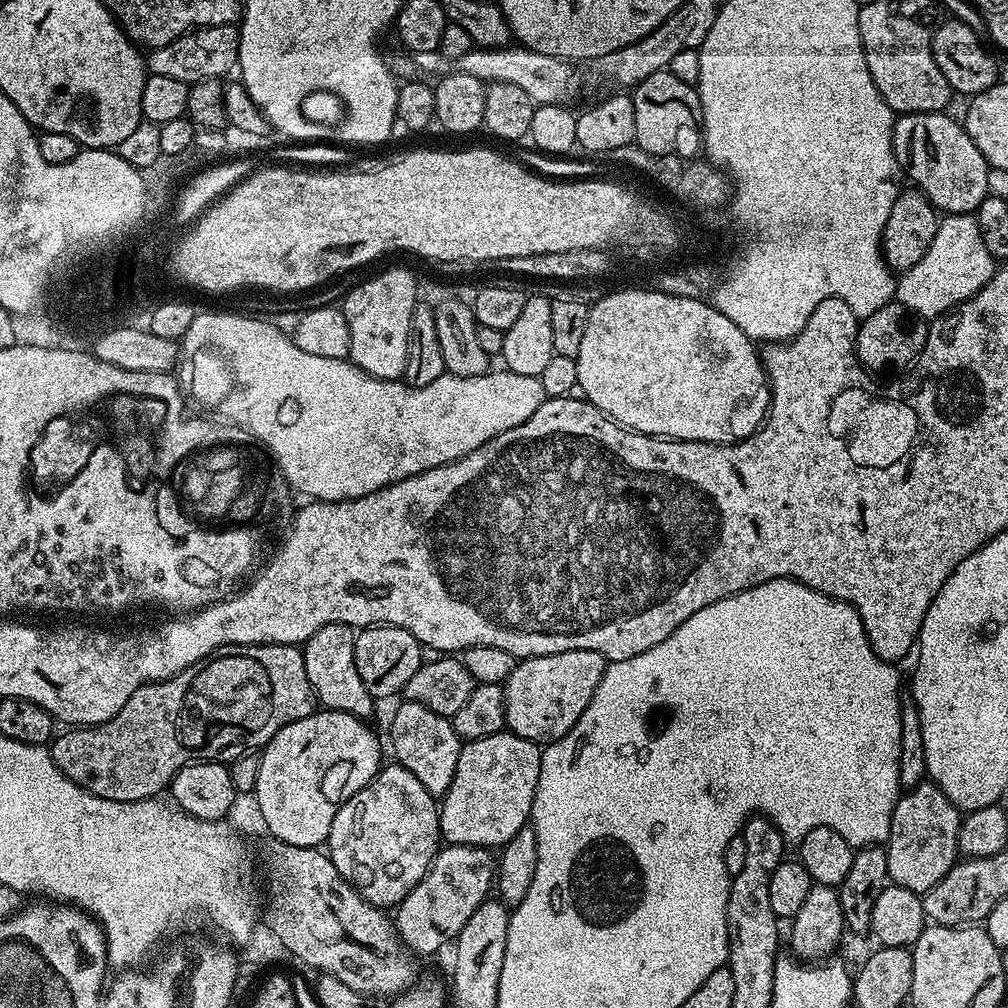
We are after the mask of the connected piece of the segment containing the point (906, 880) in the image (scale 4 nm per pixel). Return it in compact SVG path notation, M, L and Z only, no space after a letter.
M925 782L907 789L896 801L886 841L889 881L911 892L930 891L958 862L958 830L962 813L937 784Z

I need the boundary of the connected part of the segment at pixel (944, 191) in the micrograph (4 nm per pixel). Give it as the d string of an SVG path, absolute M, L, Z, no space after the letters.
M947 111L906 112L895 117L892 125L894 154L901 169L913 185L941 213L975 213L977 206L990 194L988 175L990 169L982 150L974 146L970 134L966 134L963 123Z

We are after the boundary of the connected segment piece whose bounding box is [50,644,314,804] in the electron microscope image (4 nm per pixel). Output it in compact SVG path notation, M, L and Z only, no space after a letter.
M227 644L218 650L214 650L205 660L194 662L186 670L182 670L162 682L154 682L134 690L134 694L130 694L130 702L126 702L126 706L122 706L122 710L118 710L118 714L114 714L114 718L110 718L101 724L73 727L71 730L65 731L68 732L65 736L57 735L51 741L50 751L52 760L58 766L58 770L62 770L62 774L66 774L66 778L70 778L78 787L84 788L95 796L129 804L135 800L150 800L159 797L161 795L160 791L163 788L165 791L171 785L174 774L178 774L178 770L182 766L197 760L231 762L243 756L246 752L263 749L264 745L270 742L270 738L274 738L274 734L278 734L278 730L282 730L282 726L286 726L290 722L298 722L298 718L306 718L313 710L314 697L310 686L310 678L306 678L304 653L297 645Z

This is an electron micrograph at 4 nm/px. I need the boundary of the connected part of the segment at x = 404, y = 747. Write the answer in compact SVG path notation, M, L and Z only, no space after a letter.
M401 703L401 708L392 716L392 752L395 763L401 764L426 790L434 797L442 798L446 790L450 790L450 782L454 782L454 770L458 770L458 754L462 747L460 735L454 730L451 719L434 714L434 710L426 710L421 704Z

